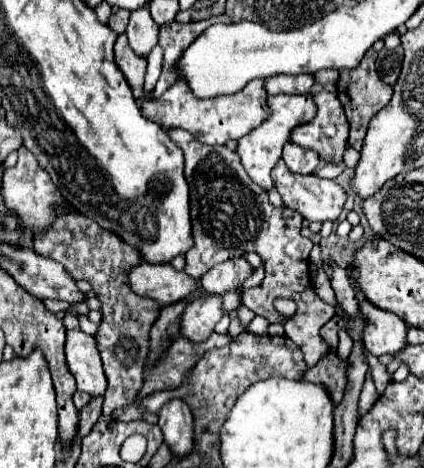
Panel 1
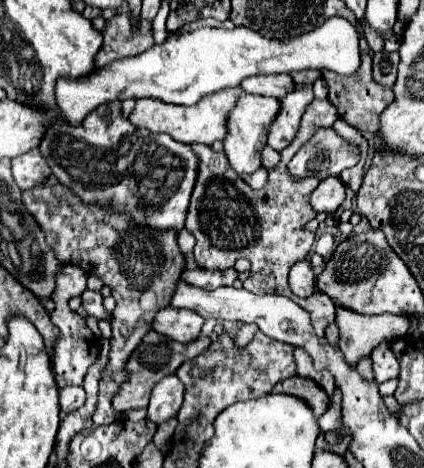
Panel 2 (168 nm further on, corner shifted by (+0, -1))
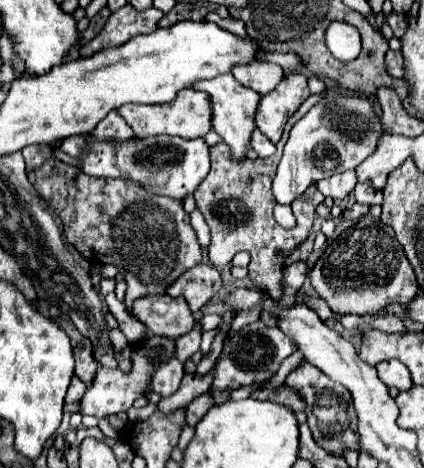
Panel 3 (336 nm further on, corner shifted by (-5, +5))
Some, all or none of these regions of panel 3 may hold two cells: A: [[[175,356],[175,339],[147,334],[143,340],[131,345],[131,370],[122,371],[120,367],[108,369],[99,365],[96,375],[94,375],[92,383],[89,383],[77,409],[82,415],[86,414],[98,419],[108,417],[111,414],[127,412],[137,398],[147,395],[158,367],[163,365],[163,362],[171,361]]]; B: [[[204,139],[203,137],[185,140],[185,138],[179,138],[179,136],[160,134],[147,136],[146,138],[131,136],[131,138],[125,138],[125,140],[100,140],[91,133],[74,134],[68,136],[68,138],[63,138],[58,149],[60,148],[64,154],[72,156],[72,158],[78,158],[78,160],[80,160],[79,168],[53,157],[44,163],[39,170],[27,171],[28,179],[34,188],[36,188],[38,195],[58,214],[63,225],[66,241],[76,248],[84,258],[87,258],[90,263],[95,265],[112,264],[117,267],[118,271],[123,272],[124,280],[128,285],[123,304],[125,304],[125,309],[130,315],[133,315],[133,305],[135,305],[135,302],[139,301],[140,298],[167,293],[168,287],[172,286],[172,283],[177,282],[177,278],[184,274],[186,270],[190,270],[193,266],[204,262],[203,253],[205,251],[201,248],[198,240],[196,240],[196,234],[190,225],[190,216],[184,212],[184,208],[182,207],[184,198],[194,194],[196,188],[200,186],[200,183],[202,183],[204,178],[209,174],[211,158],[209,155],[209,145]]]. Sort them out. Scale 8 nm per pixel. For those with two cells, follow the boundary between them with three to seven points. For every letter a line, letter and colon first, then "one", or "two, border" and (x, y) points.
A: one
B: two, border (78, 168), (88, 175), (133, 180), (149, 193), (170, 196), (181, 203)

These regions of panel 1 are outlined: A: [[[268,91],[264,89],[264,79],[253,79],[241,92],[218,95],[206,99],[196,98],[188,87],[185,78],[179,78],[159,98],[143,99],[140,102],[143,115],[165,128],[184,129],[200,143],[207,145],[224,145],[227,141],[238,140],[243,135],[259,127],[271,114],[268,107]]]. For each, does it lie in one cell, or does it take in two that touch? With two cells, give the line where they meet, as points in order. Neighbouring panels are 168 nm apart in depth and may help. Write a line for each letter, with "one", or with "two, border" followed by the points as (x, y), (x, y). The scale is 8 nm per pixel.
A: one

